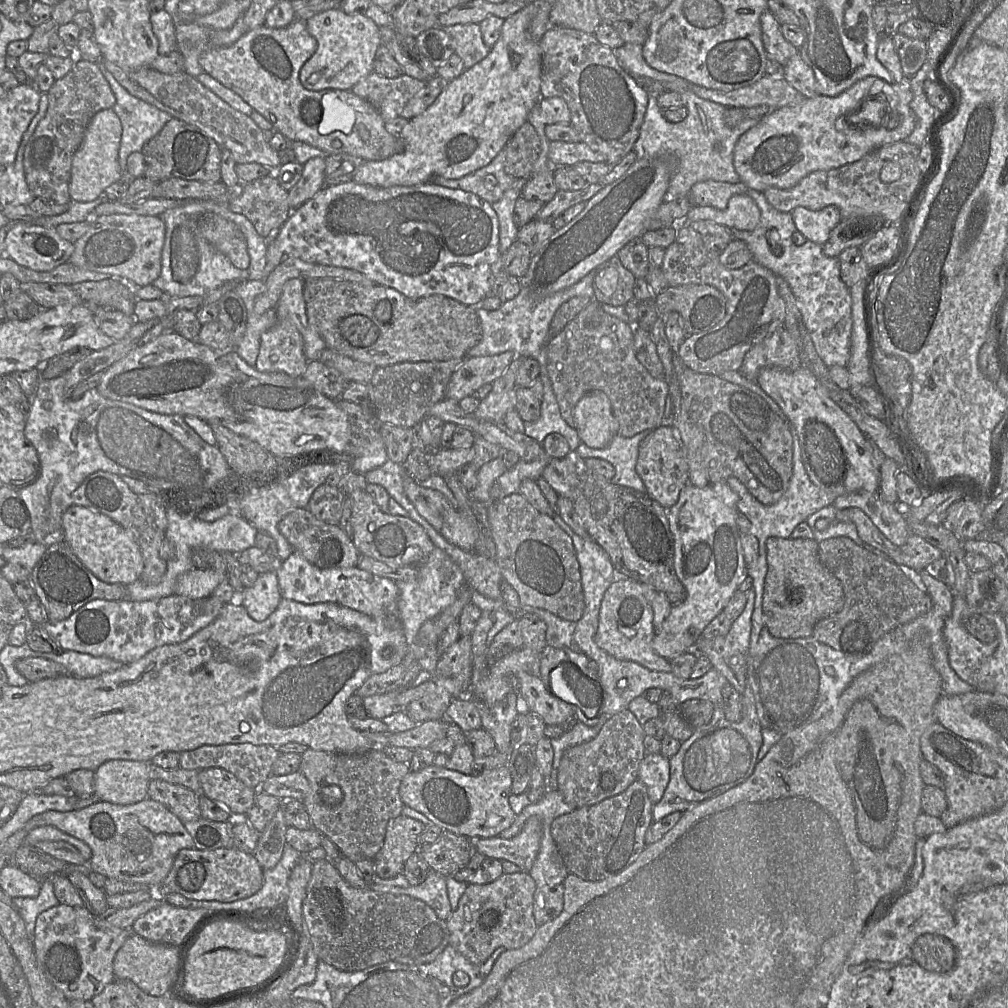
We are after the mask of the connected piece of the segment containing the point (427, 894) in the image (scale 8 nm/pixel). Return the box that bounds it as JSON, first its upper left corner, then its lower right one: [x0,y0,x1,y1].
[368,870,452,921]

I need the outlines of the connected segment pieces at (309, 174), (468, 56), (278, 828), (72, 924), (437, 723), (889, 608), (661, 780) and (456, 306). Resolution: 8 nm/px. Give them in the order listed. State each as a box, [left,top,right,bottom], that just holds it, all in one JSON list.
[[288,157,325,211],[439,24,490,69],[253,805,287,870],[33,903,132,1001],[389,718,444,751],[811,537,933,657],[638,753,670,804],[303,278,482,368]]

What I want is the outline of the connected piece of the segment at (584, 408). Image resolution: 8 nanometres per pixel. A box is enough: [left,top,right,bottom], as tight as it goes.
[573,390,618,449]

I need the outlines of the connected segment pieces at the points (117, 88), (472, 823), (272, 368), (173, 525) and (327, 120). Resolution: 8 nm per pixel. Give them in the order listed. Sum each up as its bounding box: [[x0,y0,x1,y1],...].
[[99,65,173,185],[399,764,516,840],[255,321,308,377],[126,507,257,601],[318,90,355,135]]

